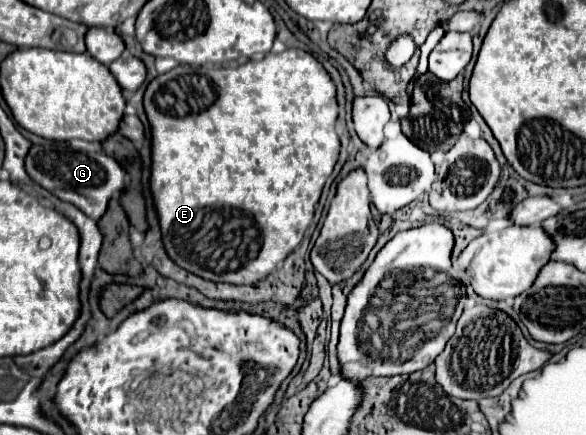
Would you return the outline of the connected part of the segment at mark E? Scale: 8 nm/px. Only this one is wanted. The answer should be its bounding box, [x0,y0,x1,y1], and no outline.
[144,50,340,284]

